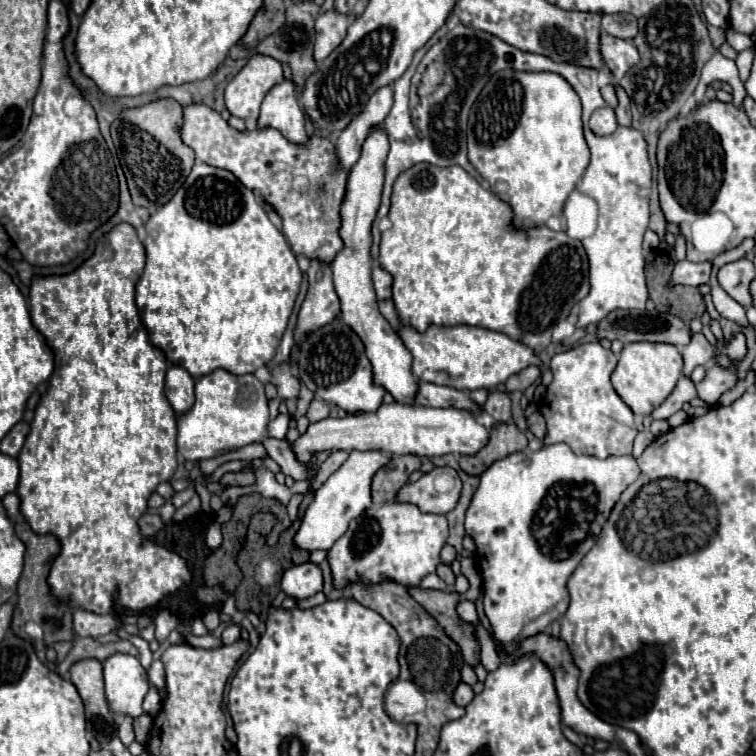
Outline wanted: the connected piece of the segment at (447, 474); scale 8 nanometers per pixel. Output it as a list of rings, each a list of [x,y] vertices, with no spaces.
[[[435,468],[417,482],[407,482],[395,496],[397,502],[415,504],[421,512],[447,514],[461,494],[461,480],[453,468]]]

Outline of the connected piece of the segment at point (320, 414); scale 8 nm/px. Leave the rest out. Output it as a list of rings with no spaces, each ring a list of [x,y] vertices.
[[[313,400],[311,406],[309,406],[309,410],[307,410],[309,422],[313,424],[313,422],[319,422],[319,420],[323,420],[323,418],[327,418],[327,416],[329,416],[329,406],[327,406],[327,402],[323,402],[323,400]]]

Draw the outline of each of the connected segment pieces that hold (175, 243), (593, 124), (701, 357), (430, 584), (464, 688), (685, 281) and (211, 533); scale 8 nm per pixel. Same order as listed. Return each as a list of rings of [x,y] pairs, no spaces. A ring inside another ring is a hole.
[[[197,162],[191,170],[191,174],[187,176],[185,184],[175,192],[175,196],[157,210],[155,216],[149,218],[147,222],[147,240],[145,240],[145,250],[147,250],[147,264],[145,264],[145,272],[141,276],[141,280],[137,282],[137,308],[141,314],[143,324],[147,326],[147,334],[149,340],[155,348],[159,348],[169,364],[177,364],[181,368],[185,368],[195,380],[203,378],[207,374],[211,374],[217,368],[223,368],[235,376],[241,374],[249,374],[255,372],[257,368],[269,364],[275,356],[275,350],[281,342],[281,336],[287,328],[289,316],[293,312],[295,306],[295,298],[299,294],[299,284],[301,284],[301,270],[297,266],[295,254],[291,250],[291,246],[287,244],[285,236],[273,226],[273,222],[269,220],[267,212],[263,210],[263,206],[259,204],[257,196],[253,190],[245,188],[229,170],[223,168],[213,168],[205,162]]]
[[[605,106],[605,108],[599,108],[593,112],[591,120],[589,120],[589,128],[597,134],[597,136],[607,136],[607,134],[613,134],[615,128],[617,128],[617,120],[615,120],[615,112]]]
[[[693,334],[693,340],[687,346],[681,348],[681,354],[683,354],[683,360],[685,360],[683,374],[685,376],[691,376],[691,372],[693,372],[695,366],[701,366],[701,364],[709,364],[711,362],[711,358],[715,356],[715,350],[705,340],[703,334]]]
[[[429,574],[421,580],[421,588],[425,588],[425,590],[447,590],[447,584],[437,574]]]
[[[461,682],[459,686],[457,686],[457,690],[455,690],[455,696],[453,696],[453,700],[455,700],[455,704],[457,706],[467,706],[471,700],[473,700],[473,690],[471,690],[471,686],[467,686],[465,682]]]
[[[677,262],[669,280],[669,286],[701,286],[701,284],[709,284],[709,274],[711,274],[711,262]]]
[[[215,522],[215,524],[211,524],[211,526],[209,526],[205,542],[207,542],[207,546],[209,546],[211,550],[215,550],[215,548],[219,548],[219,546],[221,546],[221,524],[217,524],[217,522]]]

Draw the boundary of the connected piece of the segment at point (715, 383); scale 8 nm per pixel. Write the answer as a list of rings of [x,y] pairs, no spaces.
[[[711,362],[707,366],[707,376],[705,380],[701,380],[697,384],[697,390],[699,390],[699,398],[709,404],[709,406],[715,406],[719,402],[719,396],[727,390],[731,390],[737,382],[737,374],[735,370],[723,370],[719,368],[715,362]]]

